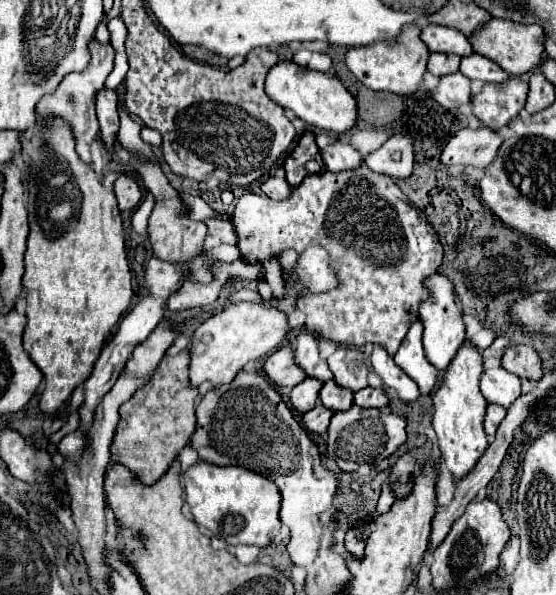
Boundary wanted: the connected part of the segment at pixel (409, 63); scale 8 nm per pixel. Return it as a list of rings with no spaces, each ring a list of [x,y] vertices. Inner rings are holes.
[[[409,24],[409,28],[405,28],[405,32],[401,32],[401,36],[397,36],[397,40],[393,42],[377,42],[371,46],[349,48],[345,54],[345,64],[357,76],[357,80],[371,90],[393,92],[399,96],[413,94],[423,82],[423,74],[427,70],[427,58],[429,58],[429,50],[421,42],[419,32],[421,28],[417,24]]]

